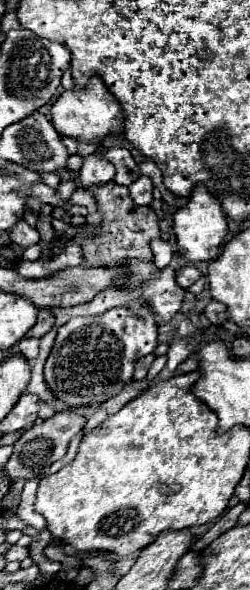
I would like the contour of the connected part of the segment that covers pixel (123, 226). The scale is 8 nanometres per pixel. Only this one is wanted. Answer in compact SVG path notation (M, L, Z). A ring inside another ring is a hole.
M109 182L105 186L97 186L97 188L89 188L89 190L95 194L97 204L99 204L99 212L103 212L103 216L105 216L103 222L99 226L87 226L87 224L71 226L71 224L63 224L59 220L53 220L53 228L63 232L65 236L75 236L71 240L79 242L83 246L85 266L111 266L111 264L119 262L121 258L129 258L129 262L133 266L133 278L129 282L121 282L117 286L119 288L139 286L141 282L145 282L147 278L157 274L157 268L155 268L153 256L151 256L151 248L149 248L149 238L161 236L155 212L149 206L137 206L129 196L129 188L119 186L115 182Z

